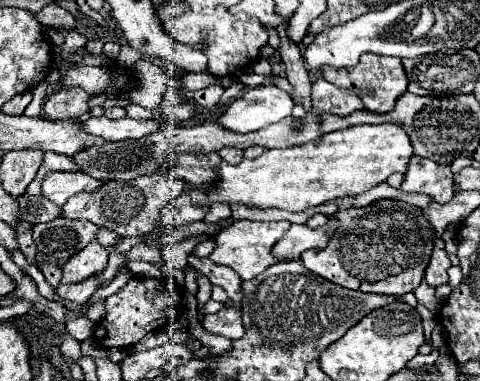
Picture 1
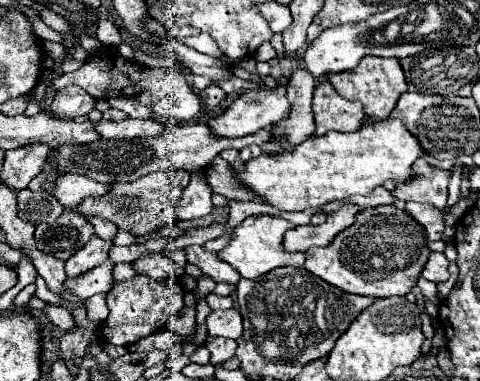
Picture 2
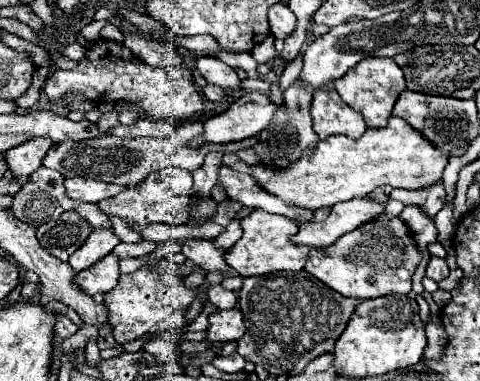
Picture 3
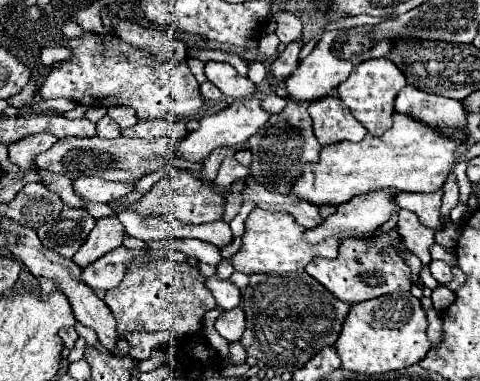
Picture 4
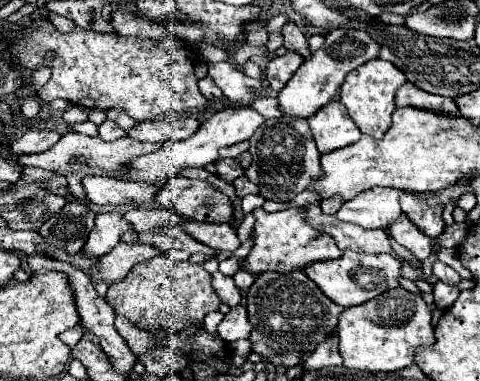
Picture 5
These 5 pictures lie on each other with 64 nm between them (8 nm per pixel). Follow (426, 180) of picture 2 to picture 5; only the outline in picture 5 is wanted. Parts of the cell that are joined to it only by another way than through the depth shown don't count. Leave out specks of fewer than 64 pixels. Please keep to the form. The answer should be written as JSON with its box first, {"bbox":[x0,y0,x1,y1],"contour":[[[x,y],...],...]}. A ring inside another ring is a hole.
{"bbox":[400,194,444,238],"contour":[[[404,194],[400,196],[400,206],[402,212],[408,214],[408,218],[422,230],[426,232],[430,238],[438,236],[444,228],[444,220],[442,220],[442,208],[424,204],[424,198],[418,194]]]}

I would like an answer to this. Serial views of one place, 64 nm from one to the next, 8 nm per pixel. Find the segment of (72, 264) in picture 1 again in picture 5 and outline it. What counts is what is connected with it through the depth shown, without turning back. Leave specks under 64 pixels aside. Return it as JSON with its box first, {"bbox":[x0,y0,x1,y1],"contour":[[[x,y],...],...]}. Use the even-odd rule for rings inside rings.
{"bbox":[84,212,130,258],"contour":[[[108,212],[108,214],[98,214],[96,216],[96,226],[88,236],[88,242],[84,244],[84,252],[88,258],[100,258],[108,254],[118,242],[124,232],[130,230],[130,224],[122,220],[122,214]]]}

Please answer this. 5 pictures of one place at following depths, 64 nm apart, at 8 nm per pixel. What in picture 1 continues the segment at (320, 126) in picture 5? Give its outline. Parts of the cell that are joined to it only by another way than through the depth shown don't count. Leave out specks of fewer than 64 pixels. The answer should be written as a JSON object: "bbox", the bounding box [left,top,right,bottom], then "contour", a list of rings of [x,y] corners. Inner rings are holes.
{"bbox":[312,76,362,116],"contour":[[[322,76],[312,84],[312,108],[316,114],[328,112],[336,116],[350,116],[356,110],[362,110],[360,98],[346,88],[336,88],[332,82],[324,80]]]}

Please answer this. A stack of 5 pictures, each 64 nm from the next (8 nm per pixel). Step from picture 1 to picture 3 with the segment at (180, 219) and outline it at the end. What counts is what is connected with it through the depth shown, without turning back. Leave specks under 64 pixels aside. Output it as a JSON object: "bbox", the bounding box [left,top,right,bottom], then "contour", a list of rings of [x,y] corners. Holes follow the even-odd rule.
{"bbox":[192,154,222,200],"contour":[[[208,154],[202,168],[198,168],[192,176],[194,176],[194,192],[202,192],[194,196],[194,200],[208,200],[210,198],[210,190],[216,184],[216,172],[218,166],[222,164],[222,154]]]}

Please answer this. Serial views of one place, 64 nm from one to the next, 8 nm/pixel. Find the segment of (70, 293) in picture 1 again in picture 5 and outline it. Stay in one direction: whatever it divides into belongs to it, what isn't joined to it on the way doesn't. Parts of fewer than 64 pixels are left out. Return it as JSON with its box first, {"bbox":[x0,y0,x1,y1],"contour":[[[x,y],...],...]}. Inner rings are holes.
{"bbox":[86,242,160,284],"contour":[[[120,242],[112,252],[102,256],[98,264],[94,264],[86,274],[92,282],[104,282],[104,284],[116,284],[120,278],[128,274],[128,270],[144,260],[150,260],[154,256],[160,256],[160,252],[146,244],[124,244]]]}

